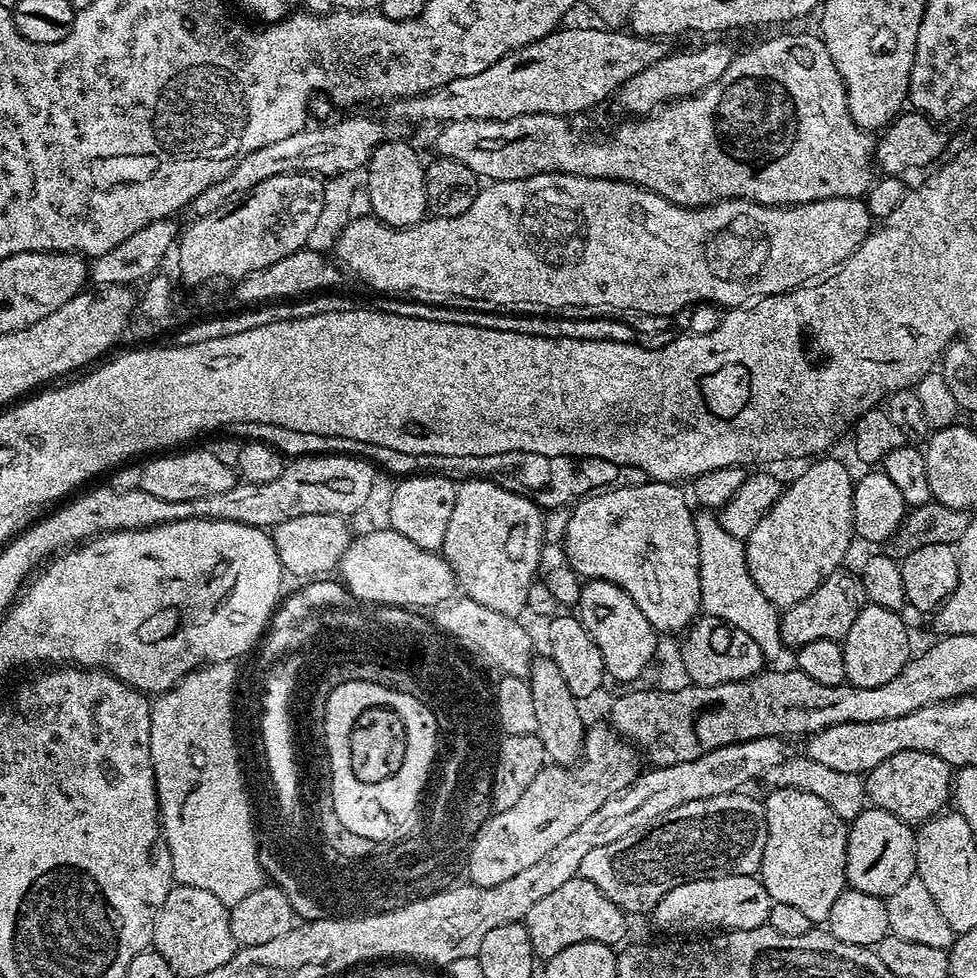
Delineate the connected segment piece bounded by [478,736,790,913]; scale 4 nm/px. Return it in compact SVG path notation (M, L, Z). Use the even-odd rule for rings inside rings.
M763 736L753 740L744 740L740 744L727 744L721 748L710 750L702 758L690 762L678 762L674 766L665 768L649 767L641 771L640 775L630 786L626 786L618 794L606 798L578 830L573 830L563 842L558 842L543 858L538 858L529 869L514 874L494 887L478 887L478 892L492 892L480 896L494 896L500 902L510 906L508 910L524 910L529 912L532 905L541 898L546 898L551 891L558 890L565 882L570 882L578 875L582 866L582 858L594 850L594 846L607 846L609 842L618 842L631 832L641 832L649 828L657 820L661 820L666 813L674 810L674 806L682 806L686 802L694 802L698 798L710 798L718 794L739 792L752 779L763 777L770 766L788 759L789 741L778 736ZM518 906L518 908L512 908Z

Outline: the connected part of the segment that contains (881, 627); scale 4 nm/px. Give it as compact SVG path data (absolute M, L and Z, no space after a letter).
M865 603L858 618L854 618L854 626L850 626L842 641L847 683L854 686L882 686L890 682L890 678L899 674L913 655L908 635L910 629L900 612Z

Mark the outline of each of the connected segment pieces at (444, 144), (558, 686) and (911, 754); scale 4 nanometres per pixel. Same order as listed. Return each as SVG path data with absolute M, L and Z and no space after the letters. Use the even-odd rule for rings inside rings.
M800 32L797 36L776 36L773 40L764 40L761 44L753 46L749 52L744 52L733 59L732 65L726 70L726 74L722 74L722 78L718 78L718 82L714 82L710 86L706 86L706 90L702 90L699 96L687 96L685 100L673 100L671 104L659 109L655 114L651 116L642 116L639 118L625 119L625 124L620 124L608 137L604 136L590 136L588 133L583 132L578 125L572 124L573 122L567 116L555 116L554 114L522 114L518 118L510 118L509 120L454 120L451 124L443 125L439 129L440 132L436 136L436 153L437 157L445 156L451 160L457 160L462 162L462 166L470 166L470 170L478 178L483 178L485 181L491 182L494 180L521 180L522 178L530 178L531 176L537 176L543 172L565 172L566 174L574 174L575 176L589 176L590 178L606 178L607 180L625 180L631 184L636 184L639 188L645 188L651 192L656 192L662 198L669 200L671 204L677 204L683 208L704 208L708 204L716 204L719 200L749 200L750 202L758 202L759 204L765 204L766 206L774 206L775 208L787 208L789 204L809 204L810 202L818 202L819 200L825 200L826 198L846 198L847 196L855 196L857 198L863 197L868 192L869 188L874 183L874 140L873 137L868 136L869 133L865 129L857 126L856 123L850 118L850 112L848 110L848 92L844 88L842 78L838 74L838 70L834 66L834 62L830 58L830 54L826 50L823 39L819 35L813 34L813 36L807 36L806 33Z
M547 654L537 655L532 661L532 669L526 677L530 694L534 698L534 715L538 717L536 737L542 742L545 757L554 762L572 762L581 755L584 746L586 723L576 709L578 698L570 694L570 686L562 679L562 673Z
M902 750L896 754L890 754L884 762L878 762L872 770L864 776L864 790L867 799L873 805L890 814L894 814L899 820L905 822L923 822L945 811L947 802L954 792L954 769L951 764L947 764L942 758L938 758L929 752L922 750Z

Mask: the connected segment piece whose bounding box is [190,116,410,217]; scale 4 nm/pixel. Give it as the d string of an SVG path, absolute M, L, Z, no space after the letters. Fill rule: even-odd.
M350 116L340 120L337 124L325 123L320 128L305 127L298 134L290 134L290 138L282 138L278 142L270 142L270 146L262 146L262 150L254 150L254 154L246 154L234 170L222 182L214 182L214 186L206 186L202 194L193 198L190 212L193 217L214 214L218 206L226 206L237 196L254 190L258 182L266 182L266 178L278 178L278 174L291 172L308 172L312 176L321 178L334 177L345 174L346 171L358 170L365 167L368 160L388 140L408 140L409 125L402 120L383 118L375 120L372 116ZM325 127L325 128L324 128Z

